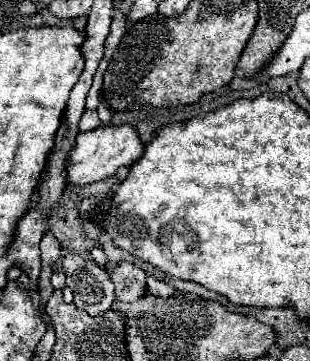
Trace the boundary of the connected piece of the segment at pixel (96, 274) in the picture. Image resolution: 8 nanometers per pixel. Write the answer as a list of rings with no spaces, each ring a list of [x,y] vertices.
[[[65,254],[63,256],[63,270],[67,274],[67,286],[75,294],[75,306],[87,310],[87,314],[99,314],[105,304],[113,304],[113,280],[105,272],[103,266],[95,264],[95,260],[85,258],[81,254]]]

